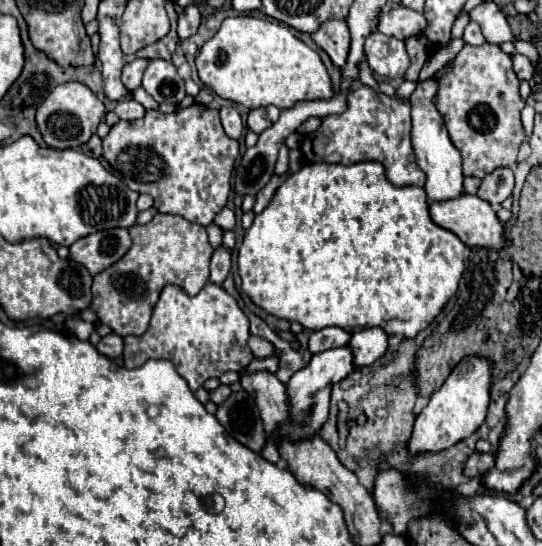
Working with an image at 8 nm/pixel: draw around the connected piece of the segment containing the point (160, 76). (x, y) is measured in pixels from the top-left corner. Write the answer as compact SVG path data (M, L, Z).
M152 59L144 79L142 87L158 101L158 103L170 103L180 105L180 101L186 97L184 81L178 75L176 67L166 59Z

